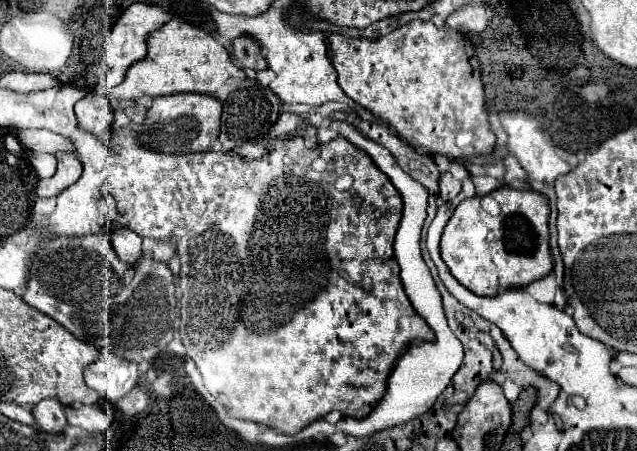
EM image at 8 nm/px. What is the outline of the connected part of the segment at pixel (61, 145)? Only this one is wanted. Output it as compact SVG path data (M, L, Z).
M20 130L18 132L20 144L34 152L74 152L74 146L70 140L56 136L54 132L48 130Z

